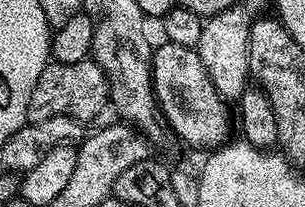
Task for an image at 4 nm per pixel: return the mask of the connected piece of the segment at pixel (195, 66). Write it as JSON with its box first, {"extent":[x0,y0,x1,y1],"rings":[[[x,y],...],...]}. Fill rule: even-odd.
{"extent":[152,40,234,152],"rings":[[[167,40],[161,43],[152,51],[152,91],[169,131],[203,152],[225,145],[232,126],[234,130],[234,118],[228,115],[229,103],[214,88],[198,52]]]}

